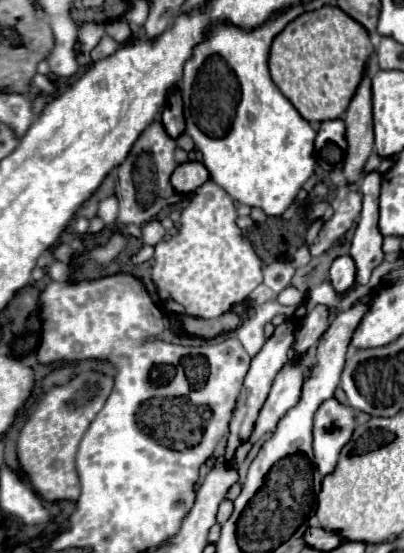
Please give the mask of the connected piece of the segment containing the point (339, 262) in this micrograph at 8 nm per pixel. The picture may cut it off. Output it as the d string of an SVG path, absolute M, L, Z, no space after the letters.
M342 255L336 257L332 267L330 267L330 281L336 289L336 293L344 293L354 285L354 277L356 277L356 267L350 255Z

